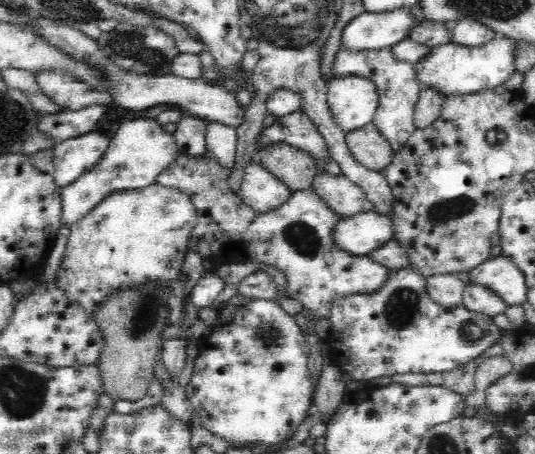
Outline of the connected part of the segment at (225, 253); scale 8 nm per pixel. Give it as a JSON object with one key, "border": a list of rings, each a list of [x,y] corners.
{"border":[[[177,152],[166,170],[159,172],[155,182],[167,188],[178,188],[183,194],[189,195],[197,212],[197,224],[191,232],[187,252],[198,252],[216,270],[227,262],[256,262],[276,268],[285,276],[285,296],[301,302],[303,308],[311,310],[315,316],[321,318],[330,315],[330,309],[338,299],[357,295],[359,292],[370,295],[386,282],[387,275],[390,274],[386,265],[372,261],[367,256],[353,256],[334,244],[334,226],[340,219],[339,215],[326,201],[321,200],[314,189],[294,192],[279,208],[260,214],[253,211],[230,189],[229,177],[233,169],[234,166],[223,168],[210,154],[190,156]]]}

